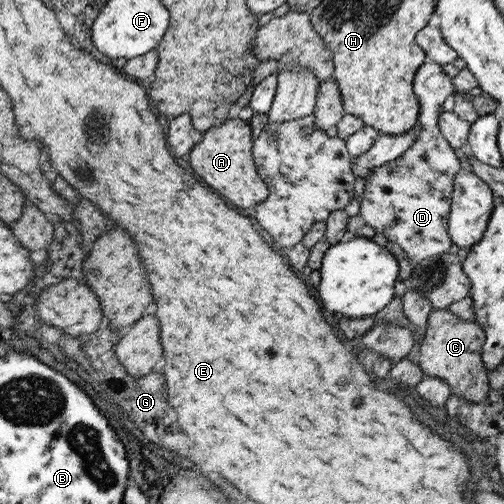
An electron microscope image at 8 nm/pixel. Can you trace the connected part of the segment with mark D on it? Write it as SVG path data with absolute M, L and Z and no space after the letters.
M424 61L415 71L412 88L419 104L419 117L416 124L420 126L420 133L415 139L415 143L411 144L411 147L395 160L368 169L367 176L364 178L365 186L358 214L363 222L371 225L377 234L383 234L388 242L398 244L405 252L409 262L417 264L420 260L447 252L452 244L447 232L447 217L449 217L454 174L460 167L454 150L443 139L437 126L442 104L449 95L453 94L451 79L445 76L442 65Z

